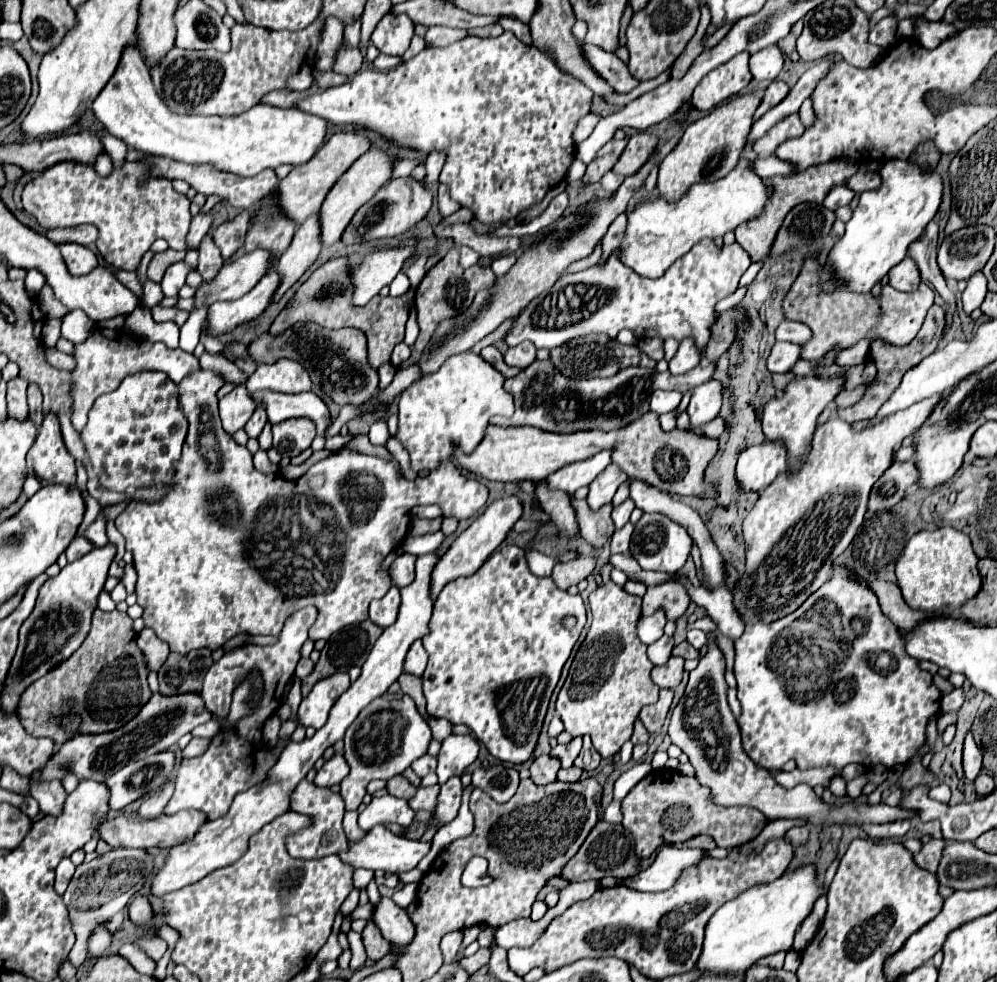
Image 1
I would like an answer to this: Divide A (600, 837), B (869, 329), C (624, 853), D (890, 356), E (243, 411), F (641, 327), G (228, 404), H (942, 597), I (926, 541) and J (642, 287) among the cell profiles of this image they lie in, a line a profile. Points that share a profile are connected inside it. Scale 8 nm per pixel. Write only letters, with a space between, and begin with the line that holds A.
A C
B
D
E G
F J
H I

